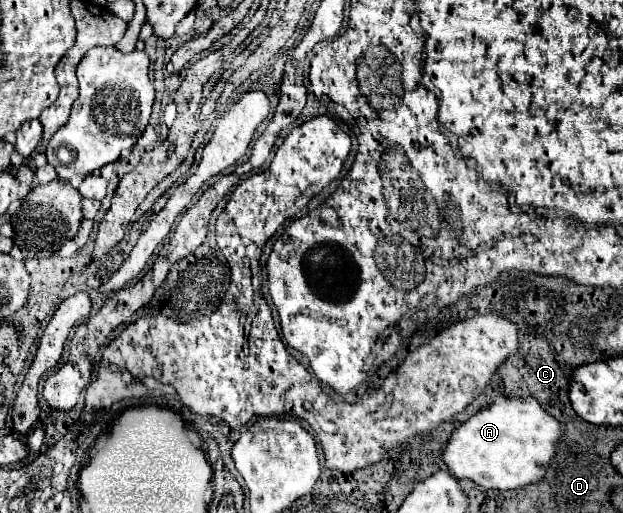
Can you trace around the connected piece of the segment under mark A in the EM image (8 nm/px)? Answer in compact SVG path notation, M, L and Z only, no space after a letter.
M498 394L492 404L482 406L474 416L462 422L440 458L456 478L466 478L484 490L516 490L538 482L558 452L562 424L548 416L534 398L508 398Z

